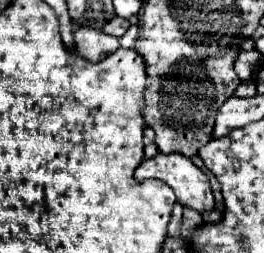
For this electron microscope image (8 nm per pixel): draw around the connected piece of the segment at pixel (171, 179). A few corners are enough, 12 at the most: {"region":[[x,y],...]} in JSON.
{"region":[[159,152],[137,180],[167,182],[183,206],[215,206],[207,174],[191,158]]}

